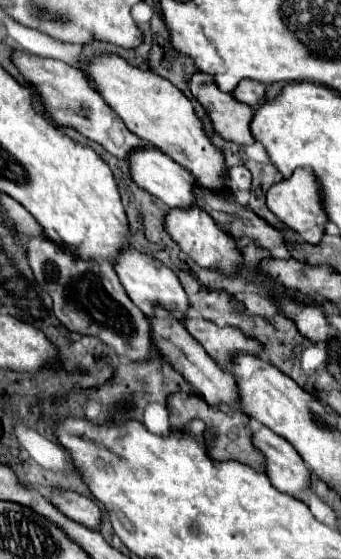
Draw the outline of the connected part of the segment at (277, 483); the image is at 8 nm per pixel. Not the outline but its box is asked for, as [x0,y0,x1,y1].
[252,427,310,495]

